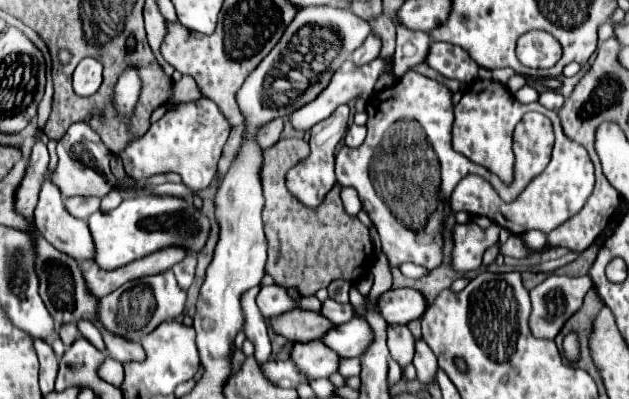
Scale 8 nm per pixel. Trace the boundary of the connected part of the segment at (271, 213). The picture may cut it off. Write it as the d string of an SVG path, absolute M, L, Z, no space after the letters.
M286 138L264 150L266 162L262 168L262 186L266 198L262 218L268 240L266 274L270 274L276 284L294 288L302 296L316 294L336 278L356 284L368 272L374 258L374 246L368 236L368 228L356 216L346 214L342 206L340 184L328 192L324 204L318 208L306 208L298 204L298 200L292 200L288 188L284 186L284 176L294 164L298 164L298 160L304 160L308 154L310 148L306 140Z

